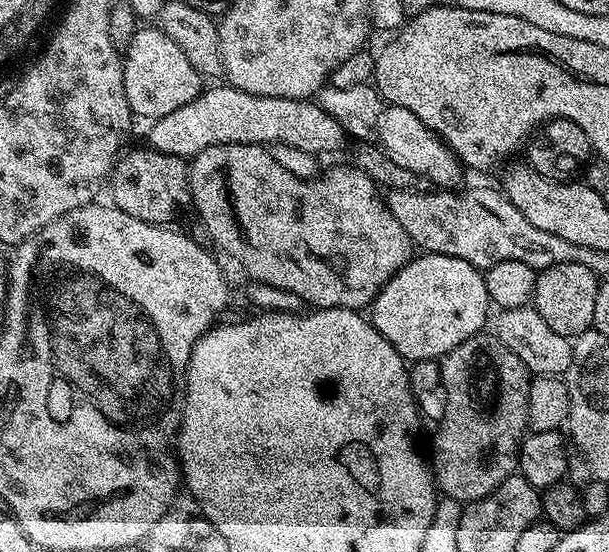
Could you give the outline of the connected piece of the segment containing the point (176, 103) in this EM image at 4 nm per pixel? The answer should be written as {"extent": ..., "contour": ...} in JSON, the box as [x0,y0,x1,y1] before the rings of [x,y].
{"extent":[122,25,201,121],"contour":[[[158,25],[140,26],[122,56],[122,60],[125,97],[131,106],[132,116],[139,118],[140,115],[141,118],[147,119],[146,121],[154,121],[165,117],[165,113],[173,113],[173,109],[181,109],[181,105],[189,105],[189,101],[193,101],[199,95],[201,90],[199,70],[191,64],[189,57],[185,57],[185,53],[181,53],[173,37],[166,35]]]}

